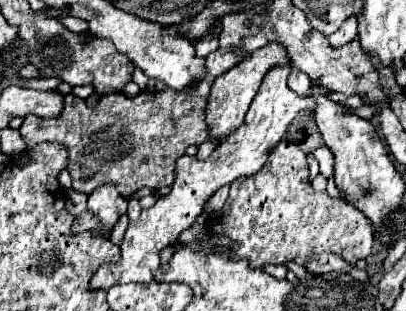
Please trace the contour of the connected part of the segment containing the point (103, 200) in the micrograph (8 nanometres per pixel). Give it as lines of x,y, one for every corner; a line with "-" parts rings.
104,184
98,186
90,196
88,196
88,208
100,218
100,222
108,228
112,228
118,218
126,212
128,202
118,194
116,186

